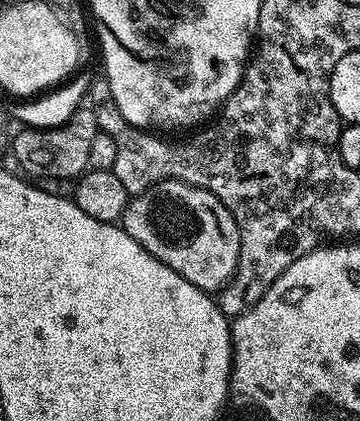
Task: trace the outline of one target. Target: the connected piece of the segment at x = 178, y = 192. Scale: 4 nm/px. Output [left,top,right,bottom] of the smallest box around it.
[119,181,241,295]

